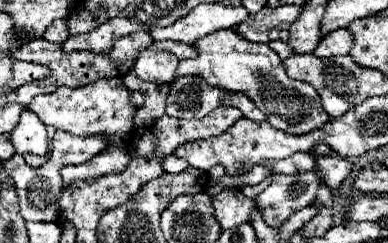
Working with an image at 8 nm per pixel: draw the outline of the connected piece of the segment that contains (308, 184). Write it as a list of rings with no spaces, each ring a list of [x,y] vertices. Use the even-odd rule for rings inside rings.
[[[315,171],[299,175],[273,175],[271,185],[255,197],[255,205],[269,227],[283,225],[289,213],[303,209],[315,201],[321,179]],[[275,217],[275,223],[273,223]]]

